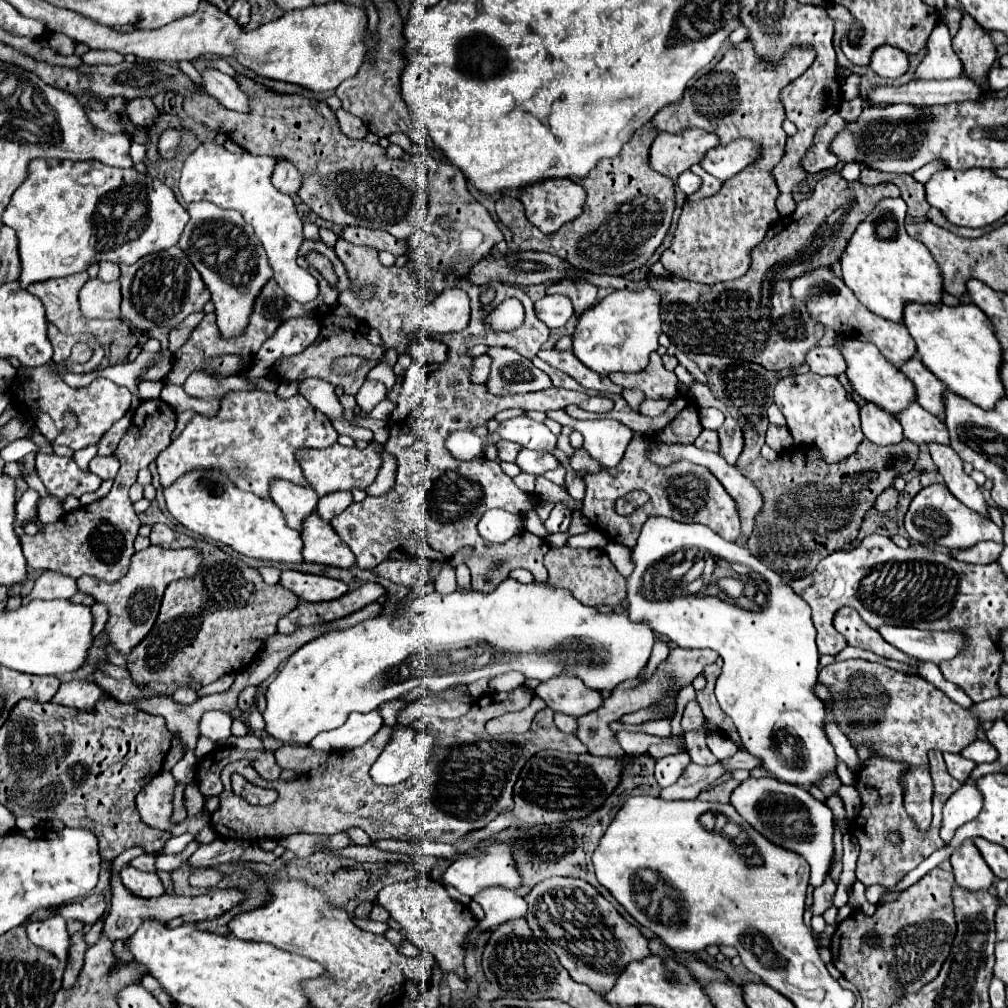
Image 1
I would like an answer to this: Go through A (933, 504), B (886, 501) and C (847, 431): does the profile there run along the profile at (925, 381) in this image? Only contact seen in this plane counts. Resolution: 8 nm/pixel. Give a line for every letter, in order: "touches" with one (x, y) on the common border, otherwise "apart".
A: apart
B: apart
C: apart

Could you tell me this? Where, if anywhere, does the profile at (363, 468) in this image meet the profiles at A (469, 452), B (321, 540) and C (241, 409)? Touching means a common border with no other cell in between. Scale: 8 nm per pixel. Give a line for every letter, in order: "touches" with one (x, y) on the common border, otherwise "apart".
A: apart
B: apart
C: touches (298, 460)

